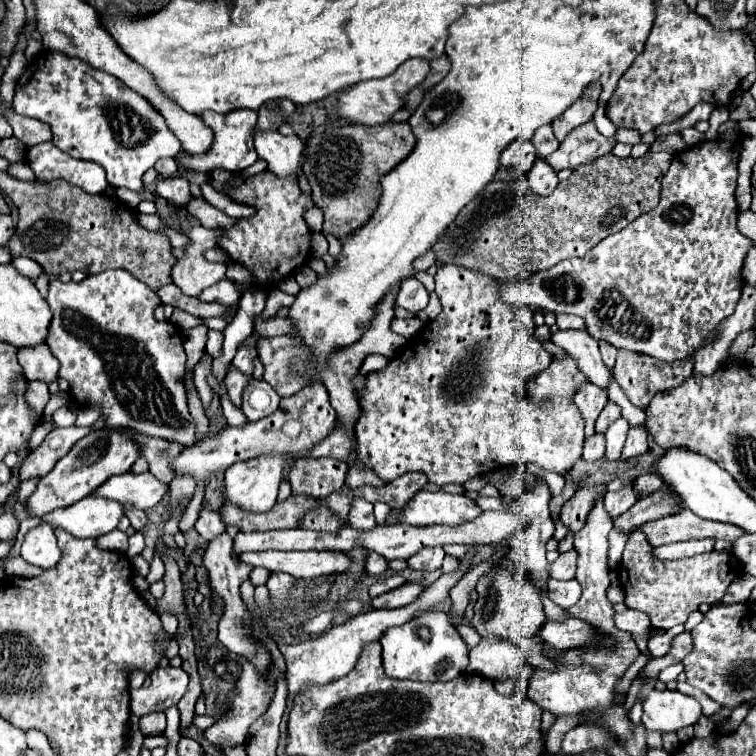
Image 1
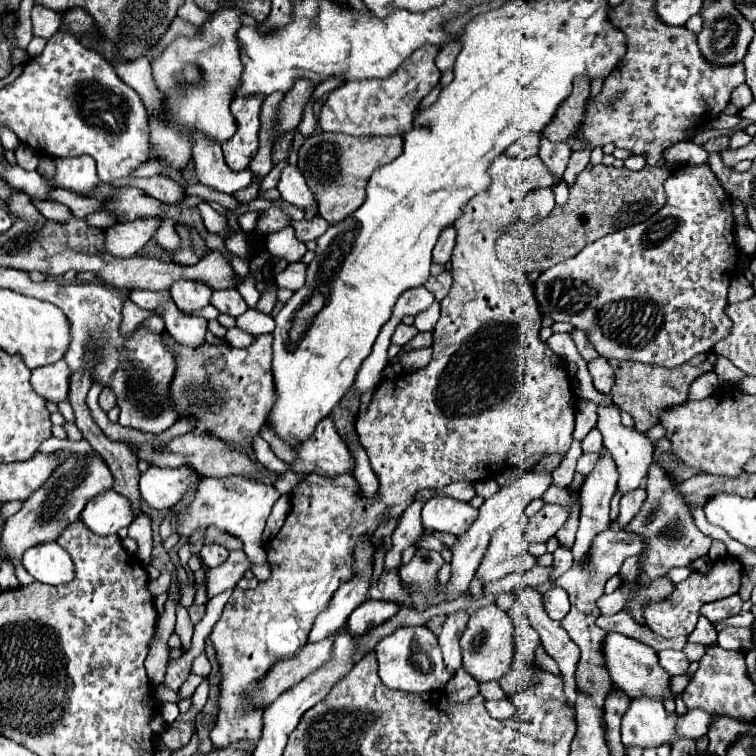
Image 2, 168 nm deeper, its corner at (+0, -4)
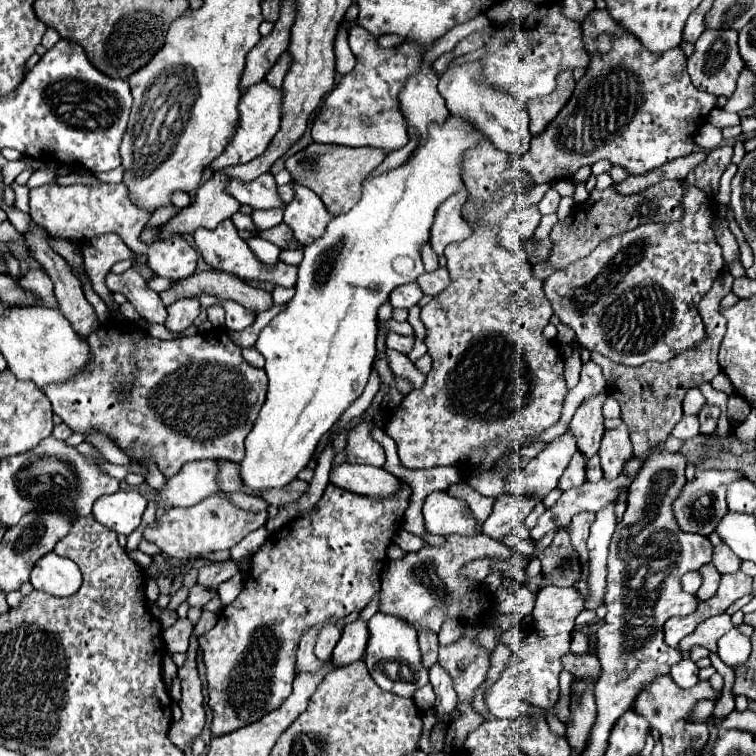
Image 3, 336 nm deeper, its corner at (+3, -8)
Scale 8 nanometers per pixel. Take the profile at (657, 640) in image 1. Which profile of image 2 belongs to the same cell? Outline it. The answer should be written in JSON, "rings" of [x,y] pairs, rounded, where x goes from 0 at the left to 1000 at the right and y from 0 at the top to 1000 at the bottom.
{"rings":[[[876,860],[870,862],[870,873],[873,873],[873,881],[886,892],[886,894],[897,894],[897,892],[905,892],[907,884],[910,884],[910,870],[905,868],[905,862],[897,862],[897,860]]]}

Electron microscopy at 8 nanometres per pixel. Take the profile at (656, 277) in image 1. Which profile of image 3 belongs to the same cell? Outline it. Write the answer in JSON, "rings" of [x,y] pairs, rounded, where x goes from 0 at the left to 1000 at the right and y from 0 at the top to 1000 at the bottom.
{"rings":[[[906,241],[906,283],[903,291],[888,296],[851,296],[835,307],[798,317],[779,339],[761,344],[721,370],[721,389],[745,429],[761,437],[771,460],[787,463],[811,479],[848,484],[853,479],[885,479],[901,466],[917,460],[933,447],[930,423],[922,415],[922,399],[938,386],[946,368],[956,357],[954,325],[943,310],[943,262],[927,257]]]}

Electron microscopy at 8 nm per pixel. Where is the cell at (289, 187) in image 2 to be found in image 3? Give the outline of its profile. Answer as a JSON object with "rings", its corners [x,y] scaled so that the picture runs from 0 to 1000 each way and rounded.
{"rings":[[[390,243],[390,265],[377,272],[374,288],[388,307],[388,315],[398,325],[409,325],[414,317],[430,310],[430,302],[438,291],[440,283],[430,275],[425,262],[417,254]]]}

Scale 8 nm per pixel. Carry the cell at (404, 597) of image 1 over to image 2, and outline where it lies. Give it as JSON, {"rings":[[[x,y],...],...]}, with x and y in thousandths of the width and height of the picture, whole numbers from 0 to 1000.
{"rings":[[[484,794],[476,799],[460,817],[460,831],[466,839],[481,839],[481,833],[489,833],[492,828],[503,828],[511,820],[516,820],[532,802],[524,796],[508,796],[508,794]]]}

